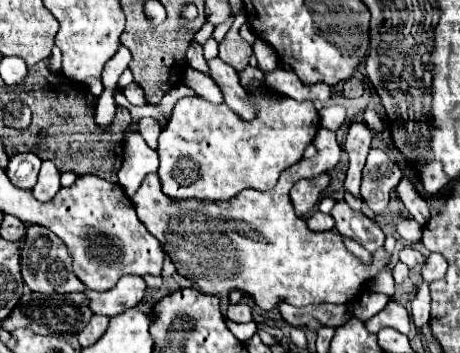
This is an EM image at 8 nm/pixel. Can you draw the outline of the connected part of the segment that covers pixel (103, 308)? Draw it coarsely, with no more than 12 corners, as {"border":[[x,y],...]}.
{"border":[[120,278],[106,292],[86,290],[94,314],[112,318],[142,302],[146,282]]}

